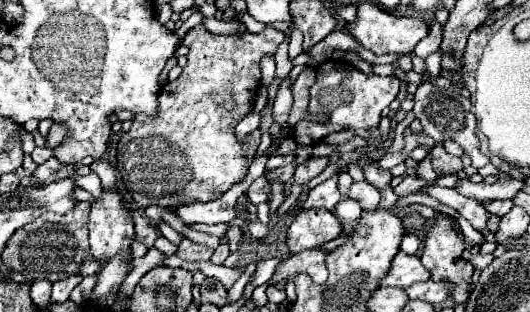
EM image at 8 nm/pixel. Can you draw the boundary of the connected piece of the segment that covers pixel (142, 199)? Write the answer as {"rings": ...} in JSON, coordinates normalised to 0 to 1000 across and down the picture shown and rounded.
{"rings":[[[375,74],[353,99],[342,138],[357,151],[357,208],[330,260],[306,276],[308,304],[298,314],[296,369],[258,369],[247,420],[228,426],[228,446],[221,458],[221,548],[262,670],[274,670],[281,657],[330,663],[368,644],[402,644],[466,561],[466,535],[489,471],[492,426],[470,426],[462,458],[451,458],[443,446],[443,401],[477,356],[481,298],[492,266],[492,183],[500,170],[519,170],[530,131],[534,106],[523,93],[500,93],[496,106],[462,106],[447,119],[402,112],[387,93],[383,74]]]}

